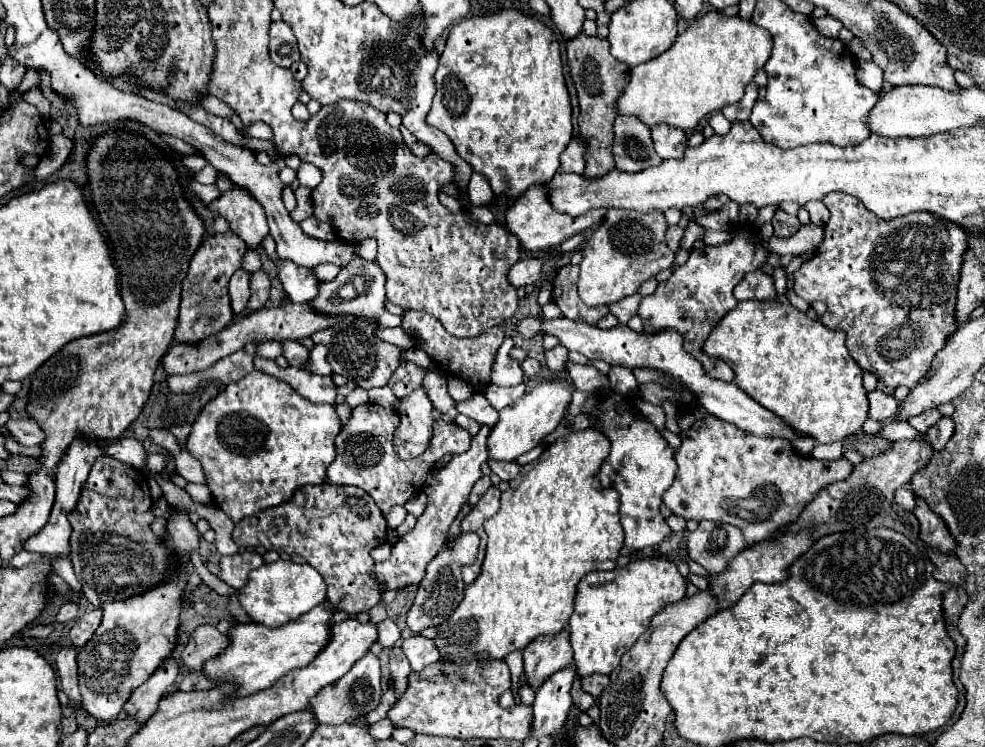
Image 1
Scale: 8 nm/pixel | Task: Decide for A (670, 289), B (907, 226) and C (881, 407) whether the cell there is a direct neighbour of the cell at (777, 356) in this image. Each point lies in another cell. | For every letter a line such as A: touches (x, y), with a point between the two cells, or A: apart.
A: touches (718, 357)
B: touches (844, 342)
C: touches (868, 404)

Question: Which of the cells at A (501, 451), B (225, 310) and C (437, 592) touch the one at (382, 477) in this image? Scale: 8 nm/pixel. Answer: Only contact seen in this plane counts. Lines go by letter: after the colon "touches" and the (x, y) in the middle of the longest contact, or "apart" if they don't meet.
A: apart
B: apart
C: apart

